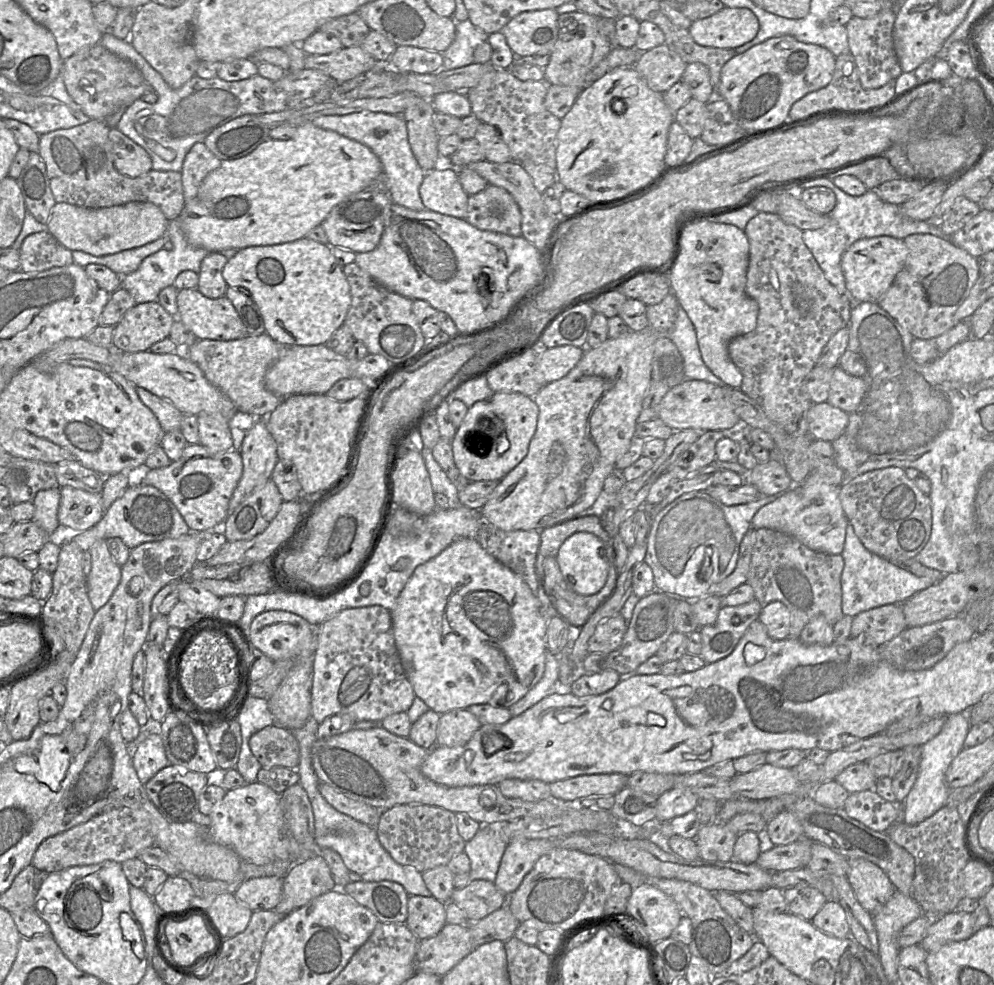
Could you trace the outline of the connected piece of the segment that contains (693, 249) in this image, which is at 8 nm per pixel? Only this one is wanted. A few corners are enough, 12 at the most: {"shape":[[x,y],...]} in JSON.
{"shape":[[701,220],[682,232],[671,292],[702,359],[743,376],[729,342],[753,331],[749,241]]}

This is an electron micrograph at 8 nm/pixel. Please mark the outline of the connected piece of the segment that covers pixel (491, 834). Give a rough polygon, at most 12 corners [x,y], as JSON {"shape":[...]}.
{"shape":[[486,826],[465,842],[470,879],[494,882],[508,843]]}

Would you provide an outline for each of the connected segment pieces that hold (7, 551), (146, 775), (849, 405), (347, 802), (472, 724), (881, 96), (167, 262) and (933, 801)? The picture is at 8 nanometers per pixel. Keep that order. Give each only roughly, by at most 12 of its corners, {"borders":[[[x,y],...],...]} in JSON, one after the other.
{"borders":[[[35,522],[15,523],[4,555],[37,552],[50,540]],[[161,735],[136,748],[133,766],[145,785],[170,766]],[[834,367],[827,401],[848,414],[866,395],[863,377]],[[326,783],[319,791],[337,811],[377,827],[380,809],[349,798]],[[467,709],[440,715],[437,745],[463,746],[482,725]],[[851,53],[836,57],[830,83],[792,104],[788,119],[888,101],[896,80],[865,89]],[[179,217],[170,243],[122,276],[136,304],[157,301],[210,253],[188,243]],[[970,708],[948,715],[921,746],[904,823],[947,805],[945,774],[964,748]]]}

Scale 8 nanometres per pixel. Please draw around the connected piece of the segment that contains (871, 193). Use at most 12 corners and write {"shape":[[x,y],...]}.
{"shape":[[836,186],[829,222],[802,240],[826,279],[848,295],[843,253],[857,240],[916,233],[950,240],[940,227],[904,216],[875,190]]}

